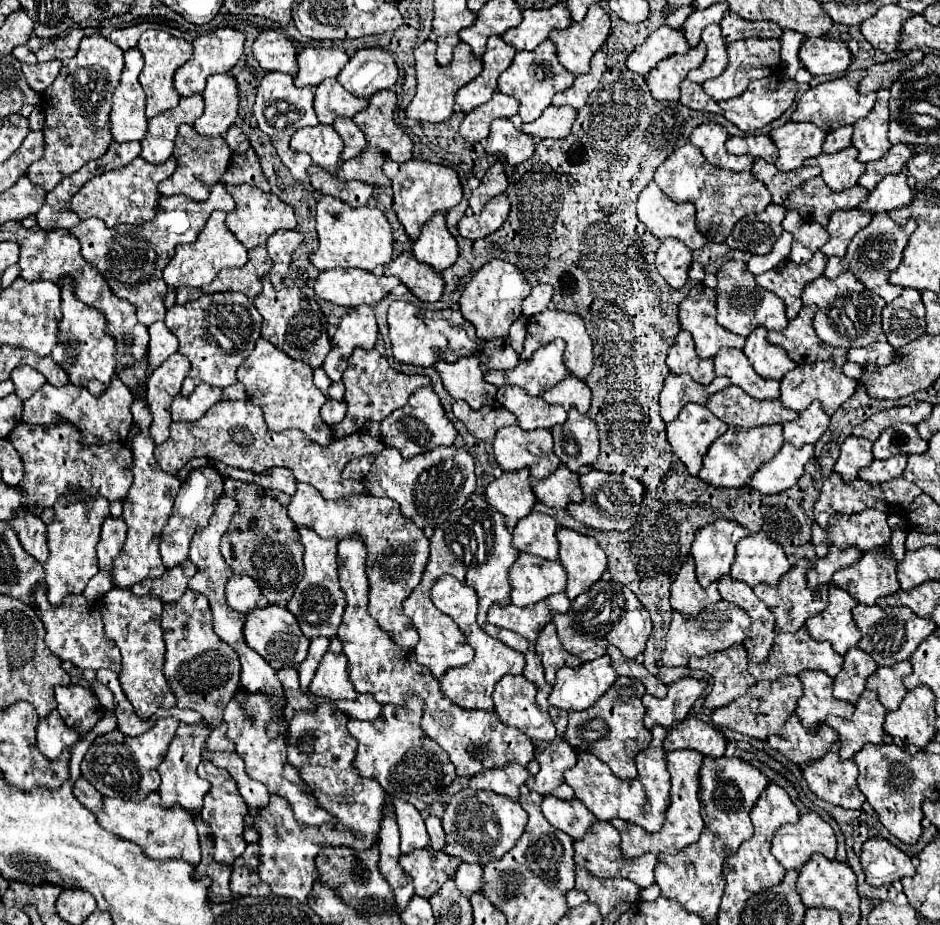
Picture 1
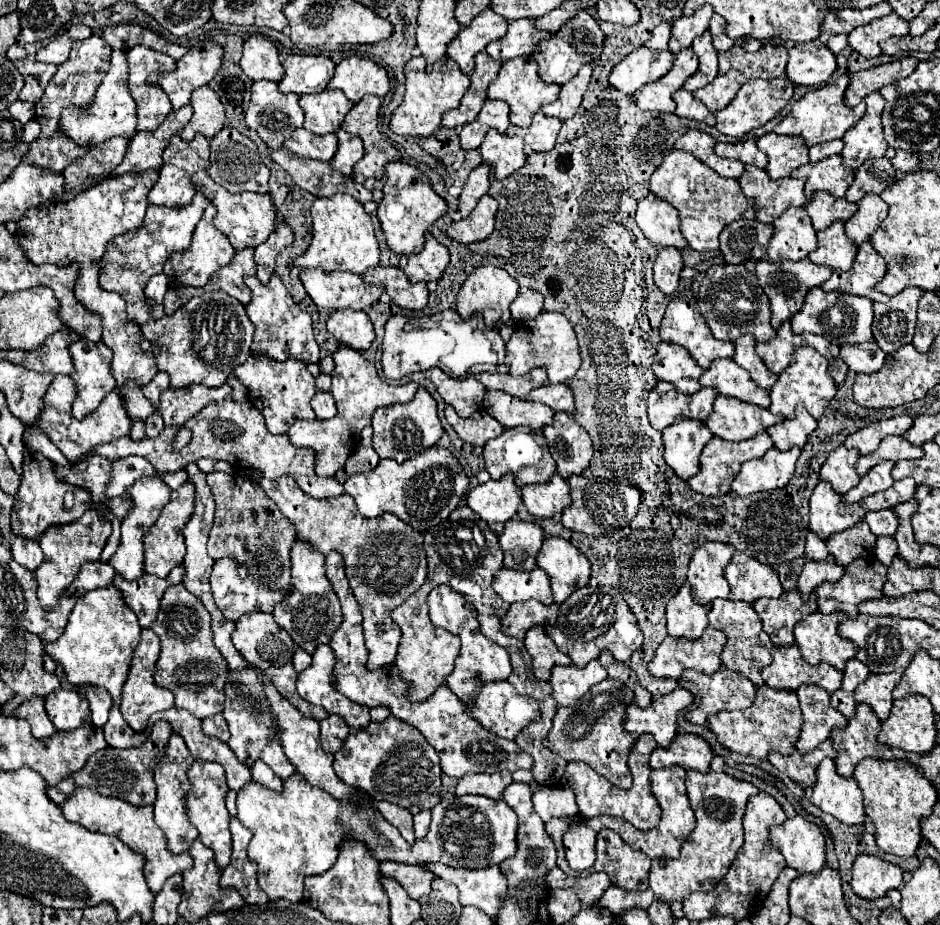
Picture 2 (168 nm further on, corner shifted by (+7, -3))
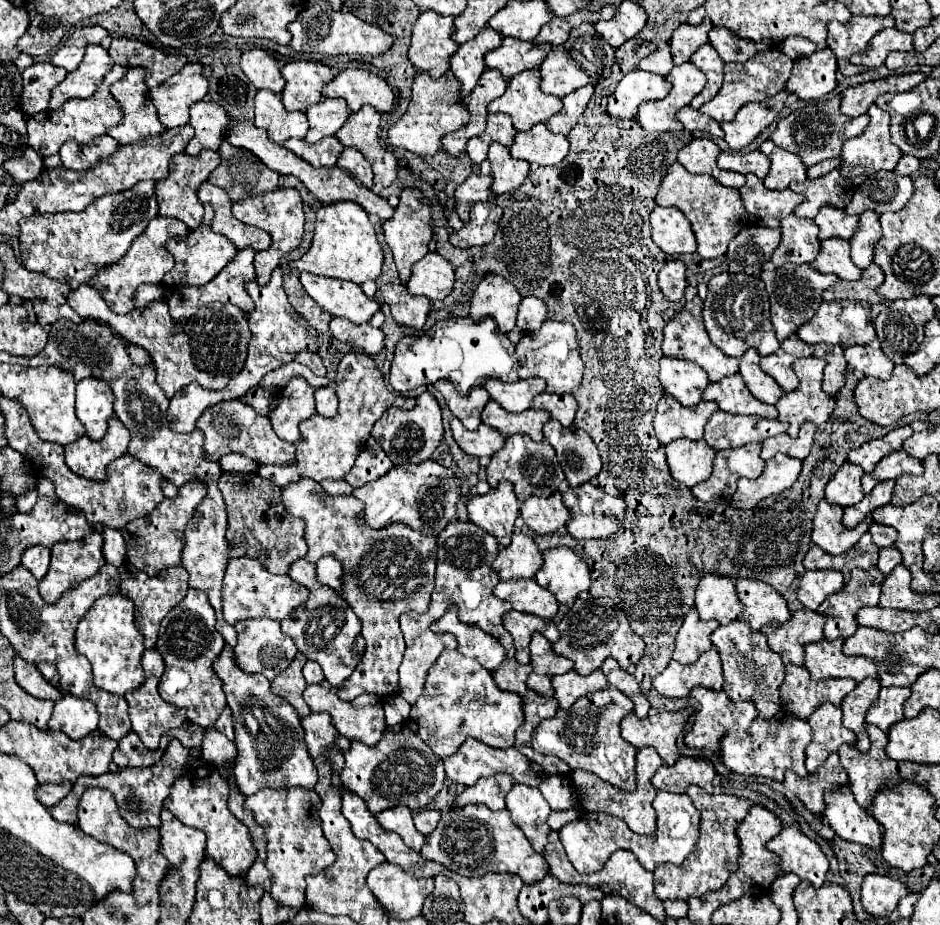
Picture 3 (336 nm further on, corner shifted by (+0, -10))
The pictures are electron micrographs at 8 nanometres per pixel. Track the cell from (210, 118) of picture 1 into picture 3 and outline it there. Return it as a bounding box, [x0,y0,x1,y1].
[185,101,229,155]

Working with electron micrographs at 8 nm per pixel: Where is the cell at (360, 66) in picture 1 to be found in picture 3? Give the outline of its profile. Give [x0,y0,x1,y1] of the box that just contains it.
[323,69,393,113]

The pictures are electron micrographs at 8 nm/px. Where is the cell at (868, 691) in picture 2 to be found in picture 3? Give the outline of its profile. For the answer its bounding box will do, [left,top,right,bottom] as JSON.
[865,687,909,733]

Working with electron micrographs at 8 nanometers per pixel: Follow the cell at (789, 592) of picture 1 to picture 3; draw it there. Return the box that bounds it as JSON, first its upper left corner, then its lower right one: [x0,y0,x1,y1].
[761,609,825,665]

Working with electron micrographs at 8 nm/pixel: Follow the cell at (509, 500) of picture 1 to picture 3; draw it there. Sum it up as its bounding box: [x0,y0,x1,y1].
[467,481,519,547]

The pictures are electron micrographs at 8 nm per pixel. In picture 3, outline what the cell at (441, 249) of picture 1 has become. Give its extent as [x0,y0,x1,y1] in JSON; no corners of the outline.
[407,253,453,301]

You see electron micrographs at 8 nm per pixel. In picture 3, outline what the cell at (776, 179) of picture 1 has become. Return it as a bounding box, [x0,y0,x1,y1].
[739,173,803,227]

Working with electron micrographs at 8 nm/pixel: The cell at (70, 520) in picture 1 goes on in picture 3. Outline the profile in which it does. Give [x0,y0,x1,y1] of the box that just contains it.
[39,531,103,603]

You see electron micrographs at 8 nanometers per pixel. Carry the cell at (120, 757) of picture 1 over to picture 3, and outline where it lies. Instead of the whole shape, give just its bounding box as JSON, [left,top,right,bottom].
[49,739,205,829]

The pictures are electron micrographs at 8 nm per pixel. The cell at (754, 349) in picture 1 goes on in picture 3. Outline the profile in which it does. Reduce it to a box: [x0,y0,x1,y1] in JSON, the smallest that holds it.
[739,349,785,405]

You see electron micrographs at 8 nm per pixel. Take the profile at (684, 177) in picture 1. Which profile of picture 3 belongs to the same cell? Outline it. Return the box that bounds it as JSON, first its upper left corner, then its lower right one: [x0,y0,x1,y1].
[655,163,749,259]

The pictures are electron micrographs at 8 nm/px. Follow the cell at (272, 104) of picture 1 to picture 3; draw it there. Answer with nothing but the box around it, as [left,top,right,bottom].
[255,89,309,145]

